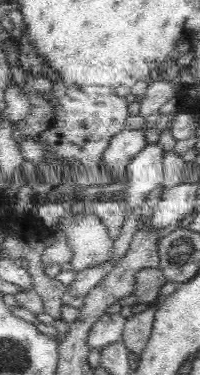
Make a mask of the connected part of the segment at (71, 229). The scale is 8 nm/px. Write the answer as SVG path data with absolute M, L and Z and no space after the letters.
M87 216L73 222L65 218L63 230L67 234L68 246L73 253L70 260L72 269L76 272L91 266L101 266L111 258L111 240L107 236L106 226L99 218Z

